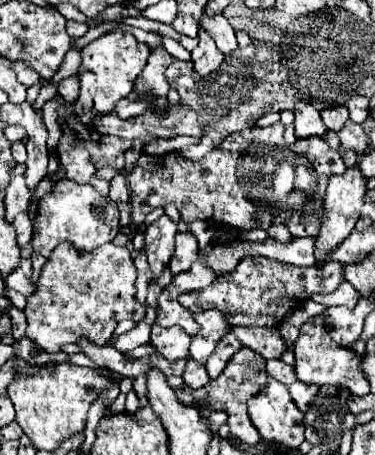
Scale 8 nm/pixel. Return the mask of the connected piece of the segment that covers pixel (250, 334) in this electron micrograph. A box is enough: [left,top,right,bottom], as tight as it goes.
[231,326,289,360]

